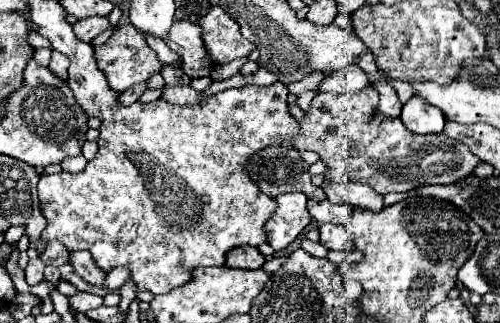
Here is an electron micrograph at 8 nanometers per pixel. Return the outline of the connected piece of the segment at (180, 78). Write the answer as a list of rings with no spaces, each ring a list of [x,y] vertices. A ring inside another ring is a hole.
[[[165,65],[160,73],[167,86],[183,86],[190,83],[190,78],[180,68]]]

